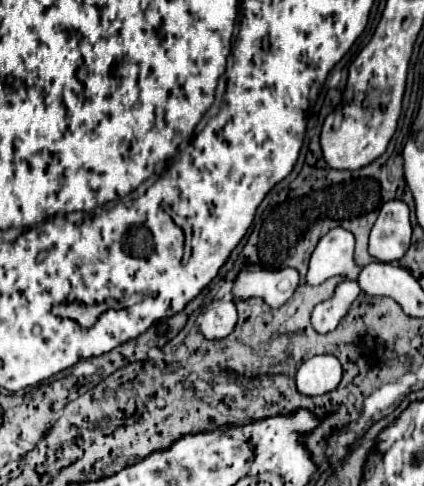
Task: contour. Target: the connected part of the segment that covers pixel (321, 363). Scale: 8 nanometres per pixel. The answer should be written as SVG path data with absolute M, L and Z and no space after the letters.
M324 354L314 356L298 368L296 384L298 390L306 396L318 396L332 392L342 380L342 366L336 356Z

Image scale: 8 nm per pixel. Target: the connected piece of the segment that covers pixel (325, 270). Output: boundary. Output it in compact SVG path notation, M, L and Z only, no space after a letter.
M332 228L324 238L320 238L310 264L306 282L322 284L330 276L344 276L356 280L360 268L354 264L354 234L344 228Z

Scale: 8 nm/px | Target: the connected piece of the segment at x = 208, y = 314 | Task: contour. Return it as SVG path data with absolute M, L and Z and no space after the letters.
M224 282L218 294L221 297L207 308L202 317L199 330L209 340L226 338L236 326L238 315L231 288L231 282Z

